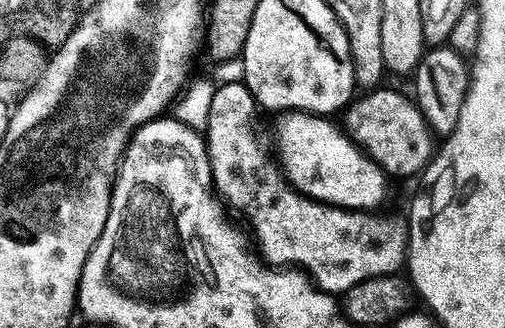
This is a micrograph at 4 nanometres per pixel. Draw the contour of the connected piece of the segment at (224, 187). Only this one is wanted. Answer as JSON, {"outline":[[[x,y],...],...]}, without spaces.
{"outline":[[[220,81],[213,92],[213,104],[209,104],[205,141],[214,193],[224,203],[227,201],[237,213],[247,217],[247,222],[255,233],[255,242],[259,245],[258,253],[262,261],[275,268],[304,266],[308,270],[306,273],[310,281],[319,290],[332,296],[342,295],[349,288],[353,288],[353,284],[361,284],[370,278],[394,275],[398,271],[395,269],[398,266],[400,269],[407,257],[407,239],[404,231],[399,231],[393,223],[383,218],[374,218],[374,213],[316,202],[314,198],[300,194],[287,181],[287,175],[283,173],[280,163],[273,154],[271,159],[266,144],[259,139],[259,134],[255,131],[255,110],[257,111],[256,100],[242,81]]]}

